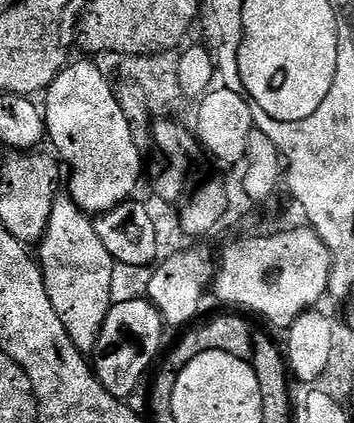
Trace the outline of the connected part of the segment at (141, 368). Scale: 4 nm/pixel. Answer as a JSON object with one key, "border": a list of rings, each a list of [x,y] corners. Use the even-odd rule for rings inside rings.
{"border":[[[149,299],[118,301],[113,304],[100,331],[100,341],[92,352],[92,366],[95,377],[112,393],[112,397],[126,401],[146,375],[146,370],[161,356],[162,338],[168,328],[162,321],[162,314]]]}

